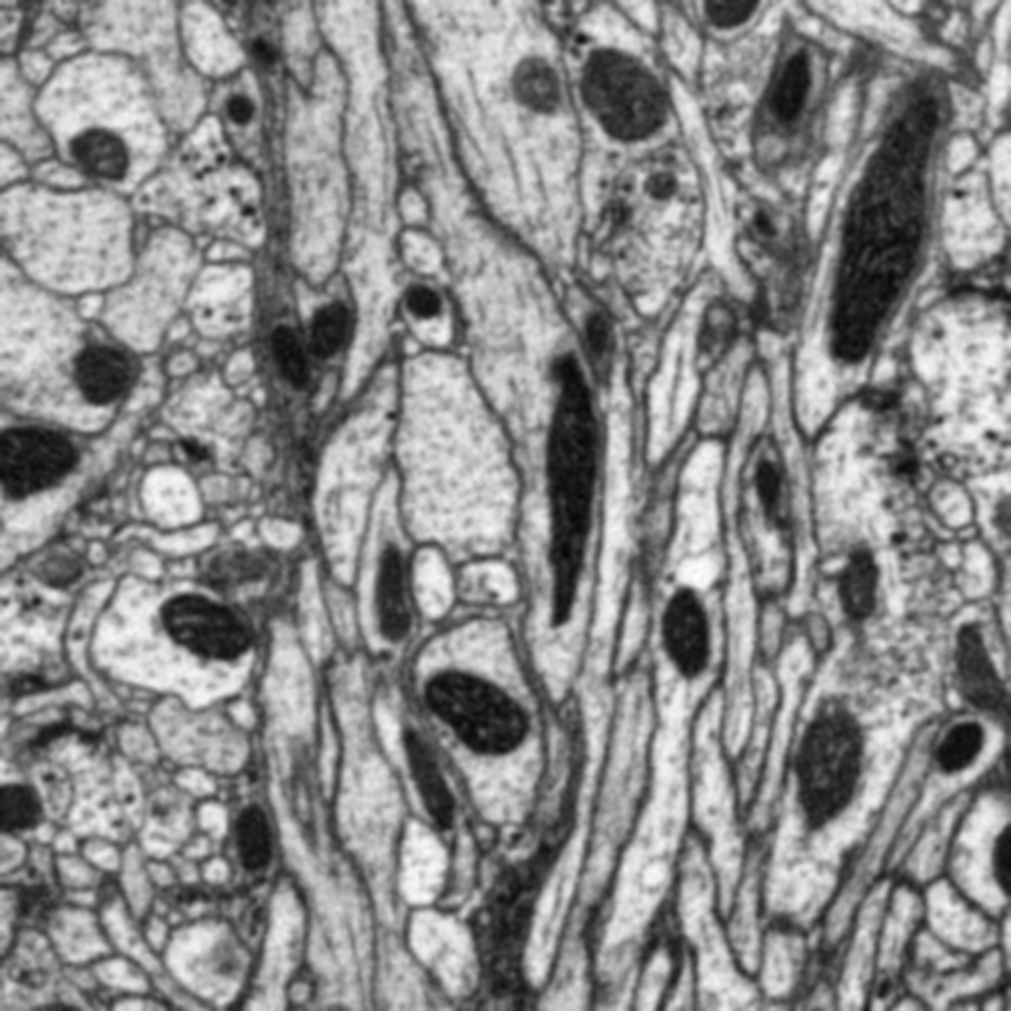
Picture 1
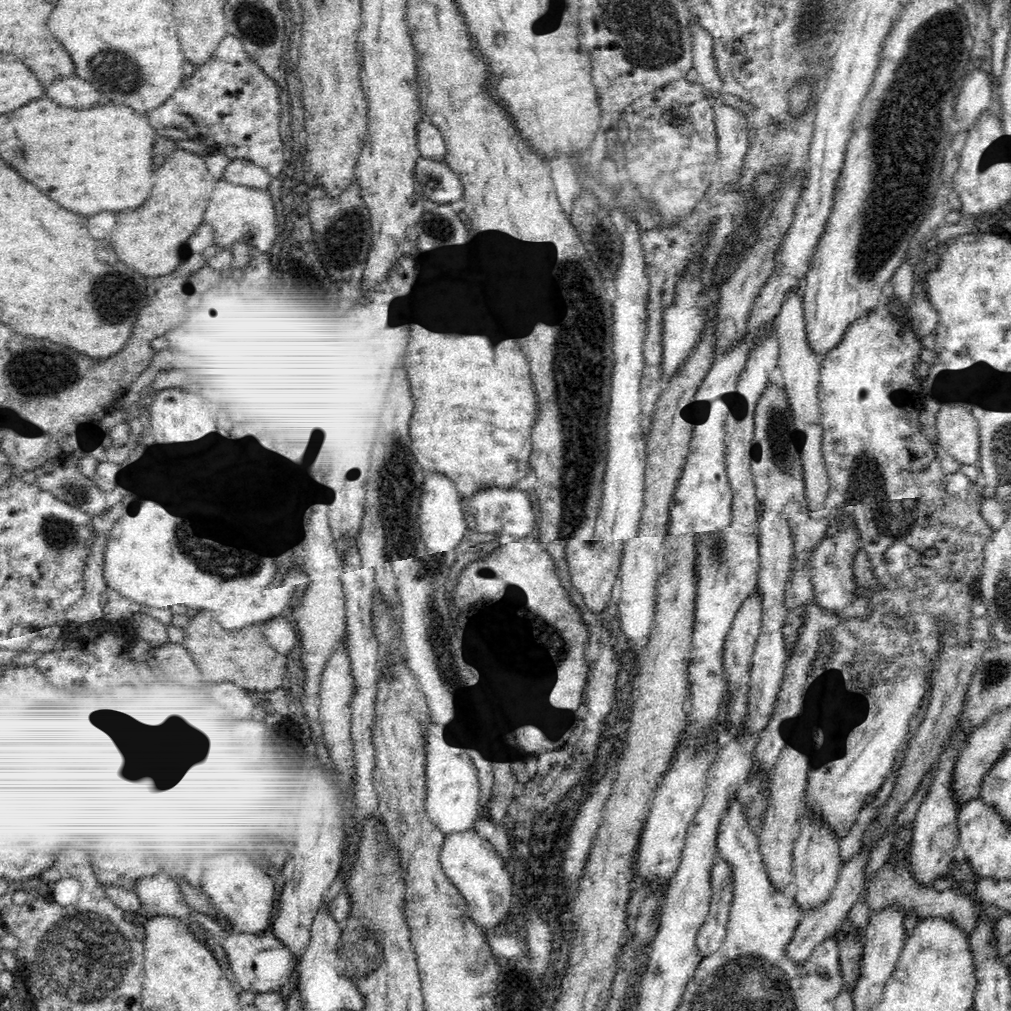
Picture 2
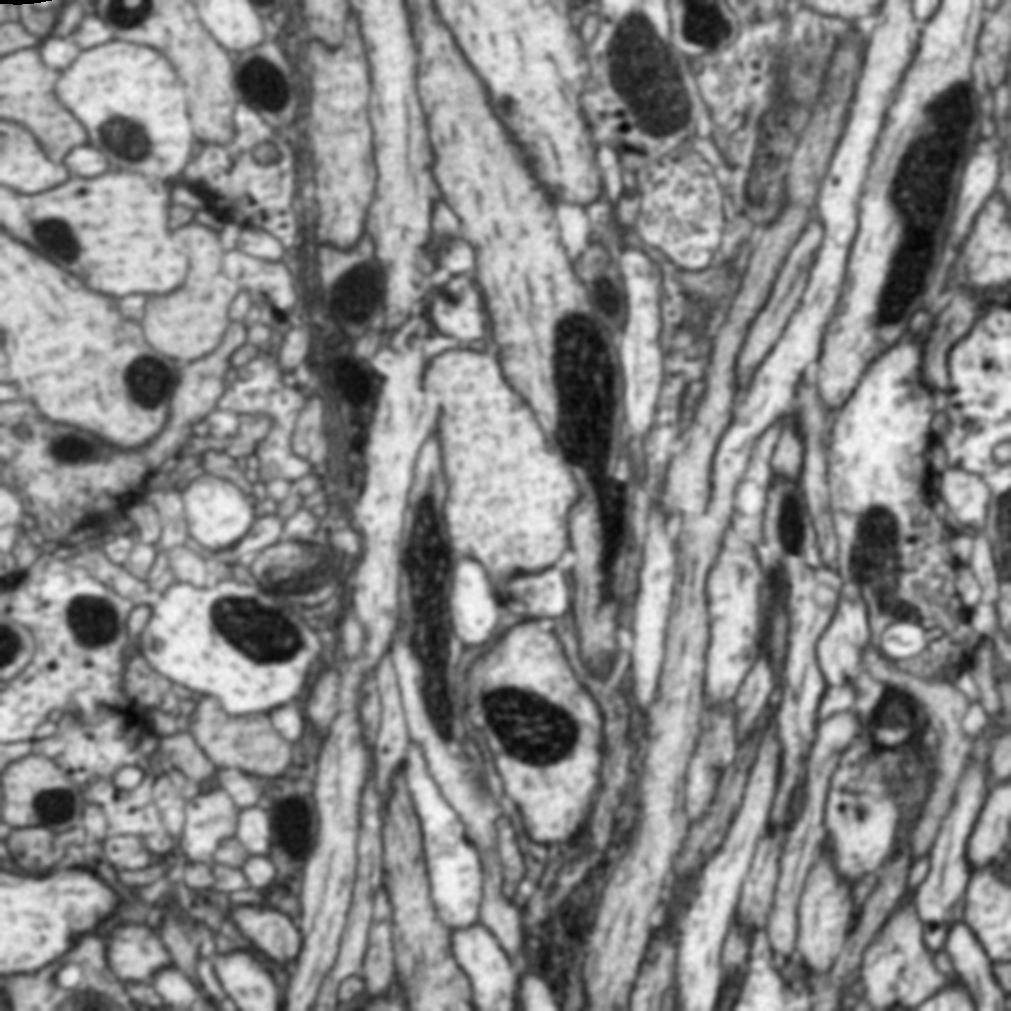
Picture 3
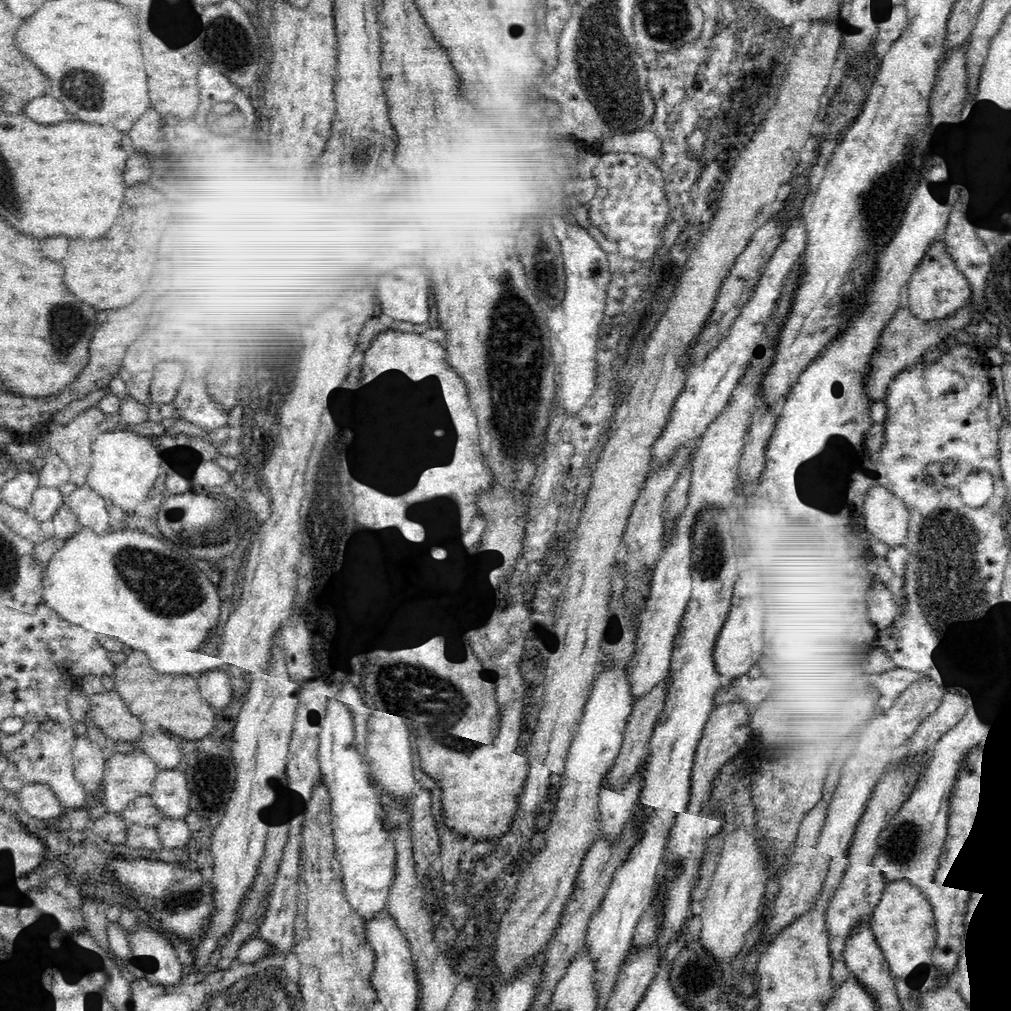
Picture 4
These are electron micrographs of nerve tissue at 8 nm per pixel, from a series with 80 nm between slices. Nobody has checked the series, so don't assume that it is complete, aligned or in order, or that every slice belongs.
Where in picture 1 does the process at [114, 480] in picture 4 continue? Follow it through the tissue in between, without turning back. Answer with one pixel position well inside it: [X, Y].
[171, 499]

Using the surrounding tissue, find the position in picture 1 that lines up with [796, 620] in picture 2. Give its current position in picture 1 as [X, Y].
[761, 695]

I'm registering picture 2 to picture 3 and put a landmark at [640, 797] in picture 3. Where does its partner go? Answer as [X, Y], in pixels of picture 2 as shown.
[636, 715]

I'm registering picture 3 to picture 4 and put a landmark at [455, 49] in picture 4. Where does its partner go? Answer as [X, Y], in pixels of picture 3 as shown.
[491, 65]

